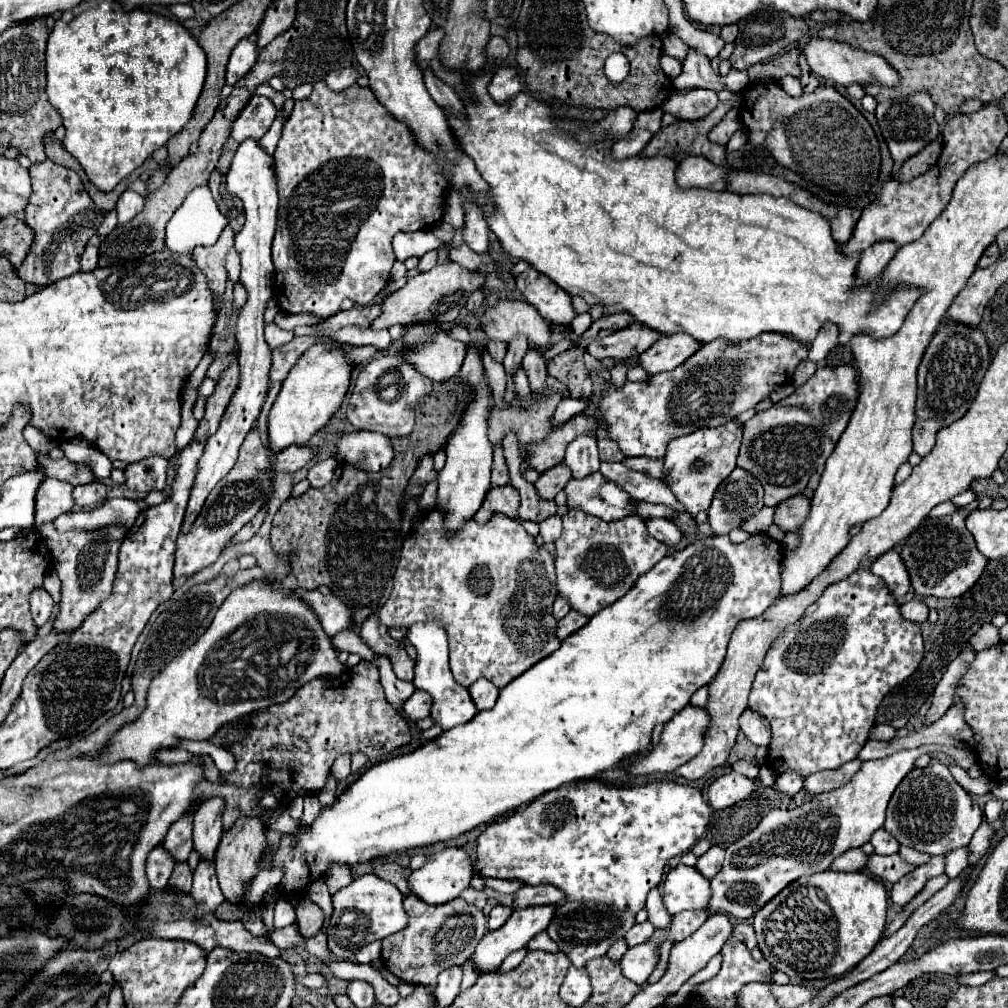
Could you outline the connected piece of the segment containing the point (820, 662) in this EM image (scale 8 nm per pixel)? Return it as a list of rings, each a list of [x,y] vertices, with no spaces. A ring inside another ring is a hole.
[[[860,566],[854,574],[850,574],[848,578],[836,582],[836,584],[830,584],[822,596],[812,604],[812,606],[818,606],[812,614],[804,616],[792,630],[786,630],[782,632],[774,644],[770,646],[764,662],[762,662],[762,672],[756,674],[756,680],[754,680],[754,686],[752,686],[752,692],[750,692],[750,708],[760,712],[768,722],[770,722],[770,730],[772,730],[772,742],[768,746],[768,756],[766,756],[766,764],[776,772],[776,774],[784,774],[788,770],[800,774],[802,778],[808,778],[810,774],[814,772],[820,772],[820,770],[834,770],[834,768],[840,768],[842,764],[854,760],[858,756],[858,752],[862,750],[862,746],[866,744],[868,740],[868,734],[874,726],[874,720],[876,720],[876,712],[878,712],[878,706],[882,702],[882,698],[894,688],[898,686],[902,680],[906,680],[920,664],[922,660],[922,654],[924,654],[924,642],[922,642],[922,634],[920,634],[920,624],[914,624],[906,618],[902,618],[900,614],[900,602],[892,596],[892,592],[886,588],[884,580],[880,576],[874,576],[870,572],[868,566]]]

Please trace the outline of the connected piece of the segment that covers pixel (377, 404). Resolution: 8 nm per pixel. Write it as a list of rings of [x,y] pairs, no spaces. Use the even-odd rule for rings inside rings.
[[[376,356],[368,362],[368,366],[362,368],[354,384],[346,406],[346,418],[358,430],[380,432],[390,438],[408,436],[408,432],[412,432],[414,428],[414,404],[420,400],[420,396],[426,396],[426,392],[432,392],[432,382],[426,376],[420,376],[420,372],[416,372],[410,364],[404,364],[400,356]],[[376,374],[396,374],[398,378],[394,376],[394,382],[380,390],[378,382],[382,378]],[[386,398],[390,398],[392,402],[388,402]]]

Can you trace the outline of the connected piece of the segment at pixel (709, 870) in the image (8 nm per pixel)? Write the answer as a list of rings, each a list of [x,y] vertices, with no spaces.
[[[712,846],[704,856],[698,858],[696,870],[710,880],[710,878],[714,878],[720,872],[722,862],[724,862],[724,850],[720,846]]]

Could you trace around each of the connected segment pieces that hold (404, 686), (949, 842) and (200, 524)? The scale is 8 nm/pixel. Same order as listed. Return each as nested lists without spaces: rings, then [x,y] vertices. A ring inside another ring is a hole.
[[[378,656],[376,660],[372,660],[378,670],[380,670],[380,682],[384,686],[384,692],[386,692],[386,698],[388,702],[394,706],[394,710],[398,714],[402,714],[402,704],[414,694],[414,684],[410,682],[402,682],[396,678],[394,670],[392,670],[392,664],[390,664],[390,658],[388,656]]]
[[[930,764],[926,768],[914,768],[904,778],[904,784],[900,784],[900,788],[896,788],[896,792],[892,794],[890,804],[888,804],[884,828],[902,846],[910,846],[910,848],[916,848],[916,850],[926,852],[930,856],[936,856],[936,854],[946,854],[950,850],[968,846],[972,834],[978,830],[978,826],[982,824],[983,819],[983,811],[978,805],[974,804],[970,794],[952,778],[948,766],[944,766],[944,764]]]
[[[254,426],[242,448],[240,448],[240,456],[236,466],[216,484],[216,488],[210,492],[210,496],[206,498],[204,508],[200,510],[192,530],[188,534],[180,534],[176,540],[176,564],[174,564],[174,576],[192,576],[194,572],[210,566],[216,562],[216,558],[220,556],[222,548],[230,542],[230,538],[244,526],[248,524],[256,512],[260,508],[264,508],[268,504],[268,500],[274,494],[274,476],[270,468],[272,464],[272,452],[260,442],[260,434],[258,428]]]

